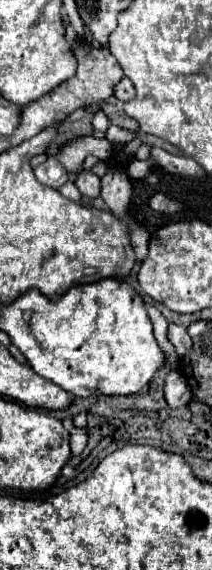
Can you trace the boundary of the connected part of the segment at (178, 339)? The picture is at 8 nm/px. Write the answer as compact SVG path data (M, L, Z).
M170 325L170 327L168 327L168 339L172 341L172 345L176 347L176 351L178 351L180 357L184 357L184 355L190 351L192 341L190 341L190 335L186 333L184 327L180 327L180 325Z

